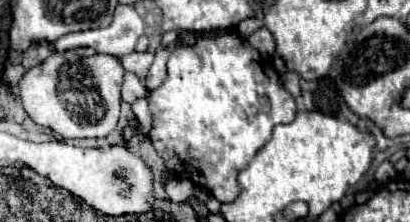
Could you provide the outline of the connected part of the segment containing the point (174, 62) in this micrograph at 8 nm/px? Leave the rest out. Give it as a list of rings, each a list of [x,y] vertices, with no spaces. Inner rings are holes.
[[[233,32],[213,40],[201,38],[193,46],[177,46],[169,56],[165,82],[149,92],[147,100],[153,116],[149,138],[165,166],[175,176],[187,178],[199,188],[209,190],[221,204],[231,204],[239,196],[241,186],[237,176],[269,142],[273,126],[289,124],[297,114],[295,98],[283,88],[281,80],[273,80],[267,70],[263,70],[259,52],[247,42],[247,38]],[[203,148],[213,148],[213,152],[205,154]]]

